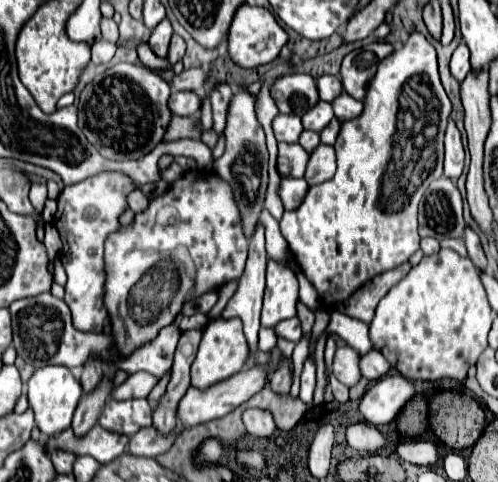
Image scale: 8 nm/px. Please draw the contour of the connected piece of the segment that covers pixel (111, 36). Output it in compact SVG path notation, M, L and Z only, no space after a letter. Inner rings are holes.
M103 17L103 21L101 21L101 37L103 37L105 41L117 43L117 39L119 39L119 29L117 29L117 23L115 23L113 19Z

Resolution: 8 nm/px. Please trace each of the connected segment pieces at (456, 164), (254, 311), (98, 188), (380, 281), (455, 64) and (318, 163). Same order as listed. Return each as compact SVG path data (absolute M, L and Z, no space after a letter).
M449 119L445 131L445 177L457 181L459 175L463 173L463 161L465 161L465 151L461 143L461 133L455 121Z
M257 225L249 241L249 257L247 257L245 273L239 279L239 287L235 295L231 297L231 301L221 313L224 319L238 317L243 321L243 331L251 355L257 351L257 335L261 327L259 319L261 319L261 301L265 289L265 265L267 265L265 237L263 237L263 227Z
M103 171L75 185L63 187L57 199L55 227L61 235L61 263L67 273L65 303L73 313L73 325L83 333L103 333L109 313L105 309L105 239L121 229L119 217L127 211L127 195L137 183L125 173Z
M403 263L399 267L395 267L393 271L385 271L381 275L377 275L375 279L371 279L369 283L365 283L363 287L359 287L349 299L347 299L347 315L361 319L365 323L371 323L375 317L375 307L379 305L379 301L383 299L383 295L401 281L401 277L405 277L409 273L411 265Z
M459 43L459 47L455 49L453 57L451 57L451 75L461 83L467 73L471 71L471 65L469 65L469 49L465 43Z
M319 145L307 163L305 181L309 185L317 185L323 181L329 181L335 175L335 149L331 145Z

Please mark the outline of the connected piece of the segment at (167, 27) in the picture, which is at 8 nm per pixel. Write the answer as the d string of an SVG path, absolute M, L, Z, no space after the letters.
M163 19L151 33L151 39L149 39L149 47L153 49L153 53L161 59L167 59L167 53L169 53L169 41L171 41L171 35L173 35L173 29L171 29L171 23L169 19Z

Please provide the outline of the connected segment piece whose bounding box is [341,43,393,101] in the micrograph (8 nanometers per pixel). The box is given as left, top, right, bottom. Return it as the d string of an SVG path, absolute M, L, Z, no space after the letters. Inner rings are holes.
M369 43L355 51L351 51L341 65L341 83L343 89L353 97L363 101L371 79L377 73L377 67L383 59L393 53L393 45L389 43Z

